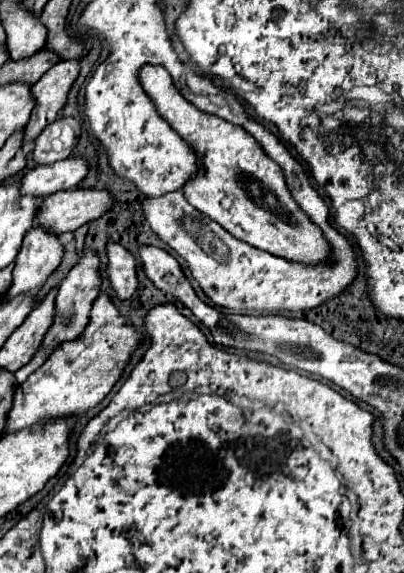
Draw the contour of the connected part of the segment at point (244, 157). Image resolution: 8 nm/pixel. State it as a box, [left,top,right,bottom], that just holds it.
[138,65,328,263]

